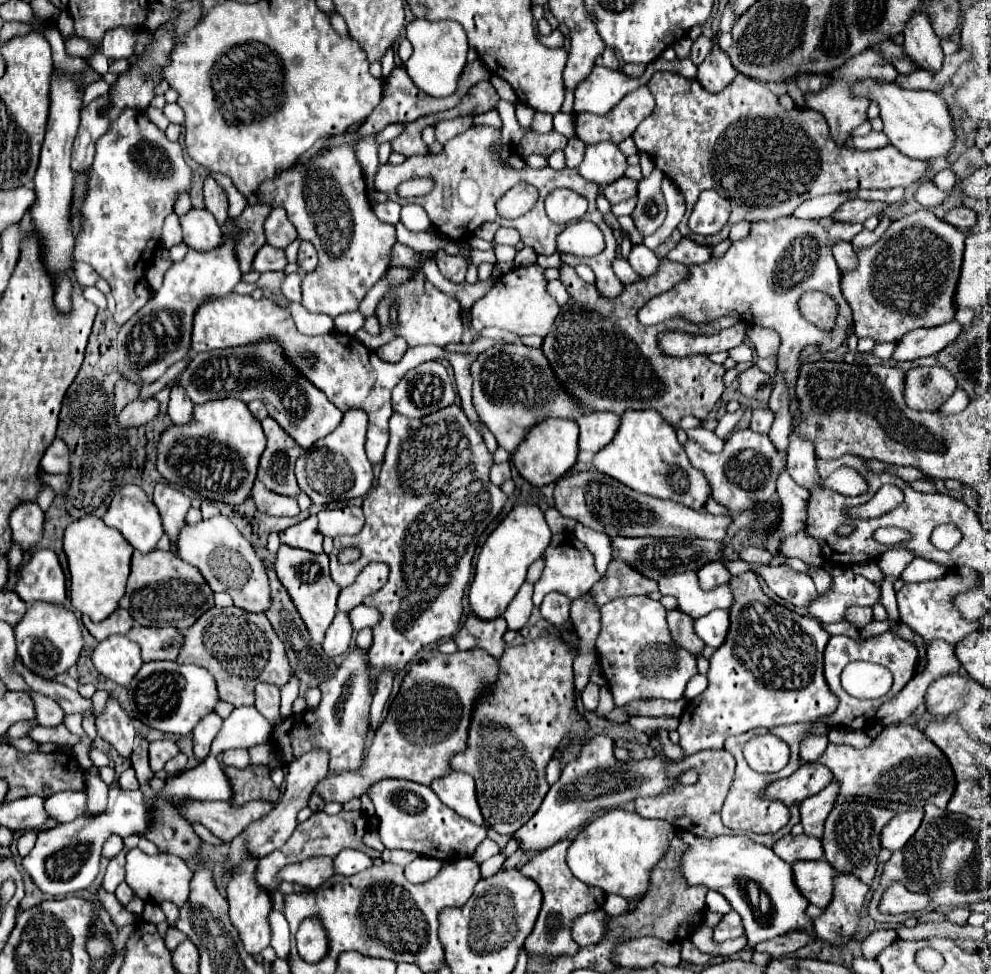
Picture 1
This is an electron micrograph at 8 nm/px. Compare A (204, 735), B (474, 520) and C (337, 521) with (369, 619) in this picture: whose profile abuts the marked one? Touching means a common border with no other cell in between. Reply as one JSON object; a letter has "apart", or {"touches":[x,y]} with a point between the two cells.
{"A":"apart","B":{"touches":[377,609]},"C":"apart"}

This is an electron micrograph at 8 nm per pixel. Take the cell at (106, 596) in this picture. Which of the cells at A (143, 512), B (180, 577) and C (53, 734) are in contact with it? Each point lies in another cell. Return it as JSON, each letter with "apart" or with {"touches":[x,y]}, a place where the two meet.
{"A":{"touches":[118,532]},"B":{"touches":[127,578]},"C":"apart"}

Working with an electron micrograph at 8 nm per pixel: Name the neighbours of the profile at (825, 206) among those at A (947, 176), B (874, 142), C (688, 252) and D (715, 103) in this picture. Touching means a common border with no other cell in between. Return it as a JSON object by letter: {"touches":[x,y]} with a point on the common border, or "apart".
{"A":"apart","B":"apart","C":"apart","D":{"touches":[824,194]}}

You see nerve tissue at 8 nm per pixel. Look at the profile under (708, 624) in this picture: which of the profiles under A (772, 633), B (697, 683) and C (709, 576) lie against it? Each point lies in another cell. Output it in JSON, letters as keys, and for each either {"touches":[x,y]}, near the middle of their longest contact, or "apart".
{"A":{"touches":[727,629]},"B":"apart","C":"apart"}

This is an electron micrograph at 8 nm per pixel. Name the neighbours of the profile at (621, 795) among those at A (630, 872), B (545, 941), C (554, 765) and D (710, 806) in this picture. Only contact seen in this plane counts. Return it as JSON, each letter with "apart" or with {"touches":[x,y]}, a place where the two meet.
{"A":{"touches":[601,812]},"B":{"touches":[548,846]},"C":{"touches":[558,779]},"D":{"touches":[661,792]}}

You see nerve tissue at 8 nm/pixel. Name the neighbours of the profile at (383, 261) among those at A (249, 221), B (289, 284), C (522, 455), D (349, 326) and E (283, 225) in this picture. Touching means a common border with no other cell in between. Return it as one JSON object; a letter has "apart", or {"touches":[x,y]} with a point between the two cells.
{"A":{"touches":[265,204]},"B":{"touches":[301,287]},"C":"apart","D":{"touches":[346,312]},"E":{"touches":[288,219]}}

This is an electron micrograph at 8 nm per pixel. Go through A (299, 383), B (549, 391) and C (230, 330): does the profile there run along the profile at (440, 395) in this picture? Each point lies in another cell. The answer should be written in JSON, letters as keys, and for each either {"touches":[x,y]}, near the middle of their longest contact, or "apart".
{"A":"apart","B":"apart","C":{"touches":[404,375]}}

